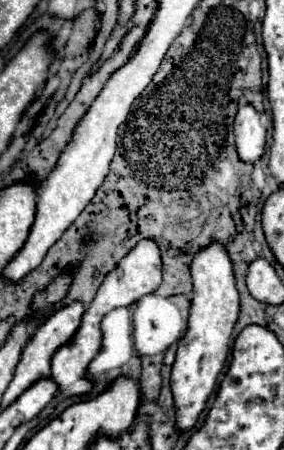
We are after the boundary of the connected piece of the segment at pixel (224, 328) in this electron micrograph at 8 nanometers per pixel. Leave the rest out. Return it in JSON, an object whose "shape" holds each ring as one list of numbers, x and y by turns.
{"shape":[[211,243,201,249,191,263,193,277,193,301,189,311,189,329,179,341,177,357,171,369,171,391,175,401,175,429,187,433,195,427,201,411,205,409,209,395,217,383,217,377,229,355,229,341,239,315,239,293,235,289,233,265,227,251,219,243]]}

